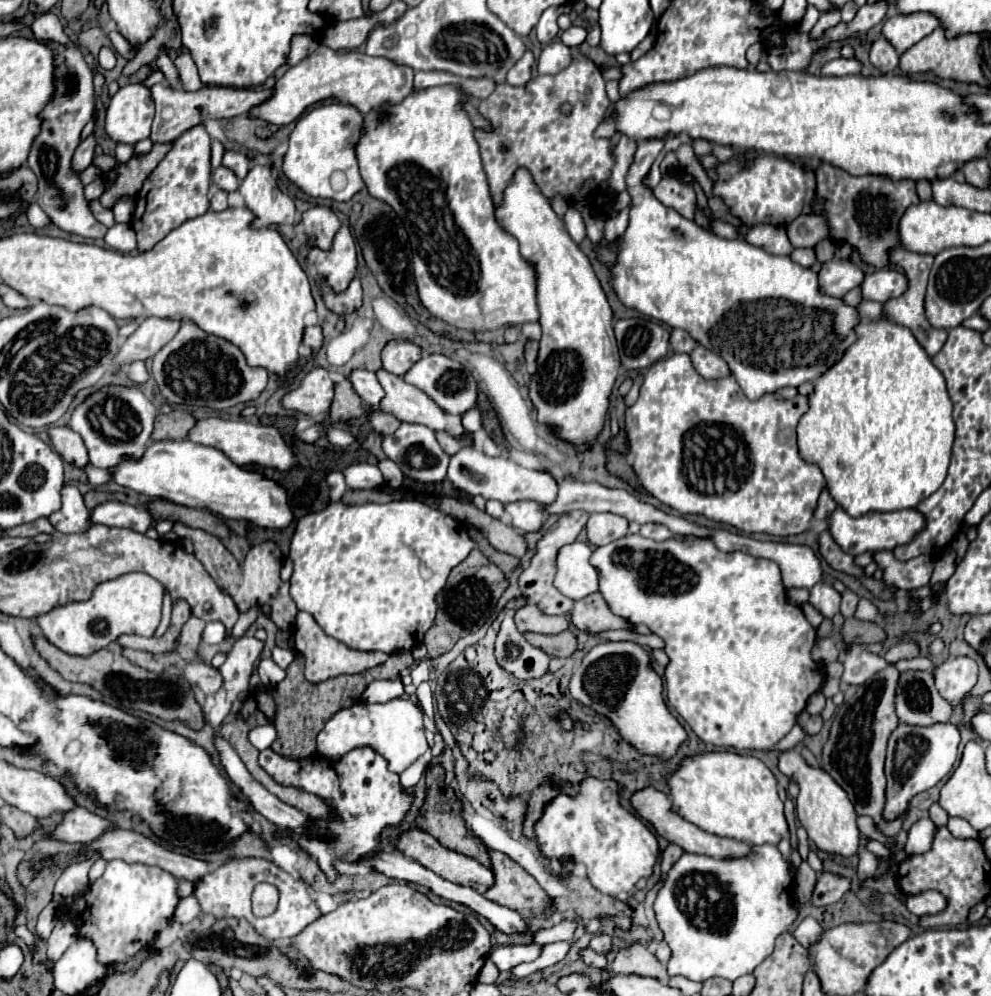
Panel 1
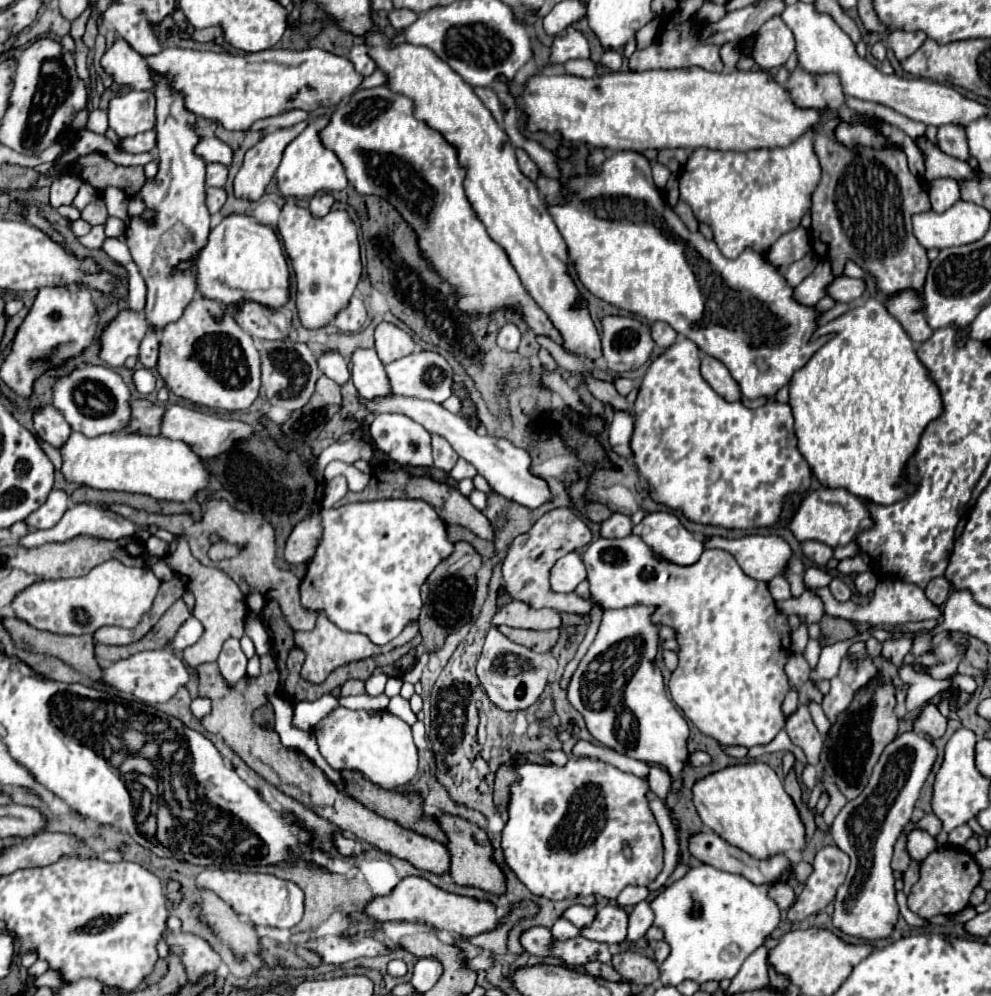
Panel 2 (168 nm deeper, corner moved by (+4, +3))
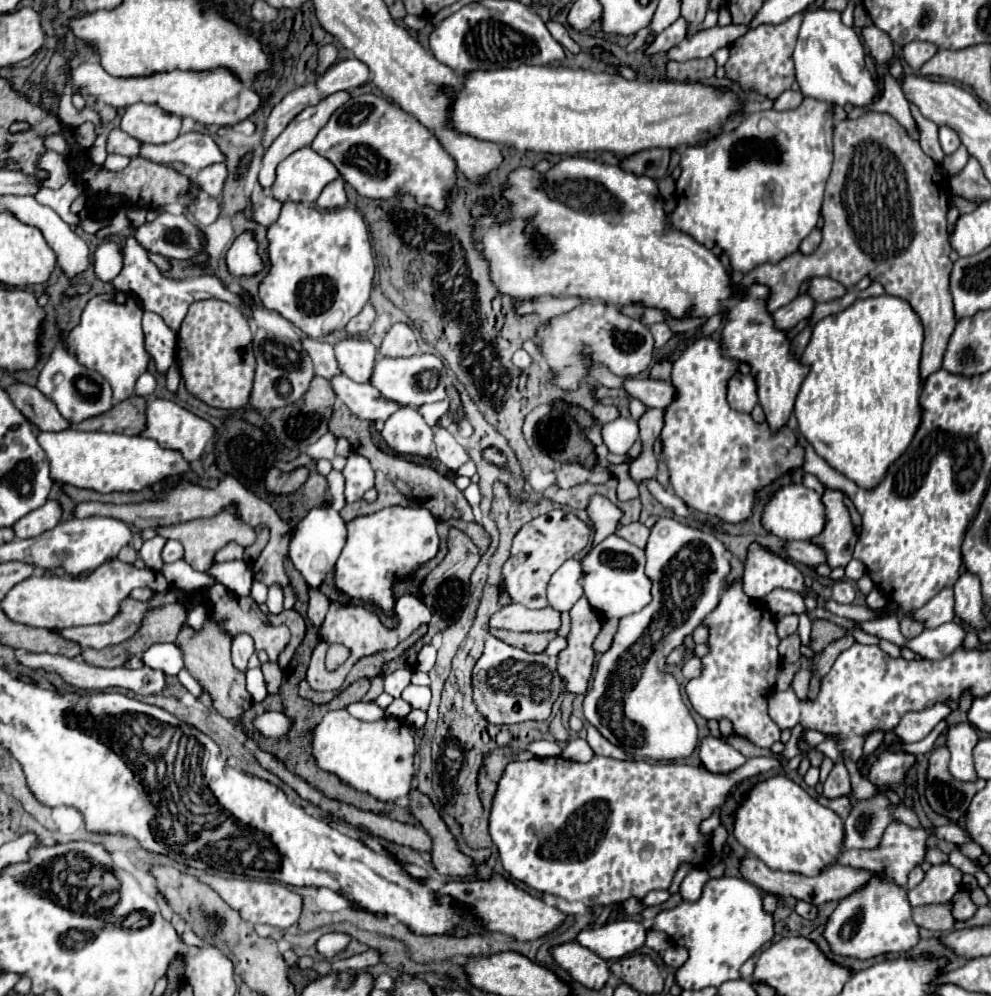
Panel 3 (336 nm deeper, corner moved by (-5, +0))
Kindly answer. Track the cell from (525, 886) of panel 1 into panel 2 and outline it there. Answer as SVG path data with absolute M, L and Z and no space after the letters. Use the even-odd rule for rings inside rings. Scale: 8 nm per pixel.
M451 814L439 816L437 822L447 836L447 844L445 844L449 852L449 872L447 874L461 886L477 886L487 892L501 894L505 890L505 876L499 870L499 866L491 860L491 842L487 840L485 832L477 828L475 824L459 816L451 816Z

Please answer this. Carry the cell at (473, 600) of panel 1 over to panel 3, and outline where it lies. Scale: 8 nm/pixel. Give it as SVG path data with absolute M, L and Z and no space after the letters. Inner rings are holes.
M450 529L450 539L448 539L448 555L446 559L428 573L428 577L422 583L422 601L426 603L426 607L432 611L432 621L428 625L428 633L424 637L424 643L430 643L430 639L438 633L444 631L446 627L454 625L464 607L468 605L468 595L470 595L470 575L474 571L474 567L480 561L480 551L478 547L458 529Z

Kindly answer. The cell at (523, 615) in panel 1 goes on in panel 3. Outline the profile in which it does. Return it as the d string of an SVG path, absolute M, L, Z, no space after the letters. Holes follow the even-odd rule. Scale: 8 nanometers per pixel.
M510 603L492 615L490 627L508 629L508 631L558 631L560 629L560 611L552 607L528 609L520 603Z

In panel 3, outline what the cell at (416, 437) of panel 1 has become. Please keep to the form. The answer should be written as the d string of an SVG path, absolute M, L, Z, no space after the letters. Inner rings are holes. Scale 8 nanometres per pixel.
M402 407L384 423L384 441L402 455L430 457L434 449L434 427L412 409Z

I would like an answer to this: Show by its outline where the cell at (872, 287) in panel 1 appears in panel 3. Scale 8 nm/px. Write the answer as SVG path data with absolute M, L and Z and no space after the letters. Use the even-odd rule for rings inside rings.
M814 277L810 281L808 293L816 303L828 303L828 301L840 299L846 293L846 287L840 285L838 281L832 281L830 277Z

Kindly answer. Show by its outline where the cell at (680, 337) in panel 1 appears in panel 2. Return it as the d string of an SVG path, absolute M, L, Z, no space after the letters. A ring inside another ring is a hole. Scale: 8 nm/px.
M653 322L651 324L651 338L659 348L669 348L677 340L677 332L667 326L665 322Z

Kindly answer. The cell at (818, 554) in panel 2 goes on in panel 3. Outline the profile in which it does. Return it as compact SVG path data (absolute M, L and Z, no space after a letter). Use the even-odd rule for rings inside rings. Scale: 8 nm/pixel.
M788 541L786 543L786 555L794 563L802 563L802 565L812 567L812 569L826 563L824 549L820 549L820 545L812 543L812 541Z

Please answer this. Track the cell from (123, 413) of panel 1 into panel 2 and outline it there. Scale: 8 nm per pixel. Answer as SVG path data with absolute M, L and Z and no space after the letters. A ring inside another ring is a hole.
M79 364L71 374L57 376L53 382L53 406L65 414L71 430L85 436L121 432L131 418L127 384L115 370L95 364Z

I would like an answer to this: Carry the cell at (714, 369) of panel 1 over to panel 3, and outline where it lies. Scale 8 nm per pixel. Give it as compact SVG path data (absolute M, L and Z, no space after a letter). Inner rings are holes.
M740 371L732 375L732 379L728 381L728 403L732 409L742 413L750 413L754 409L758 397L756 397L756 383L752 375L744 375Z

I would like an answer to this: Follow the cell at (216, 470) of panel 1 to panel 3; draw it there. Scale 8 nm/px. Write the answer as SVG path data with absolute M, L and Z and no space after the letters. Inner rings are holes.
M60 431L60 433L38 433L38 443L46 451L50 459L50 477L54 481L82 487L82 489L92 489L98 493L114 493L114 491L142 491L154 483L160 483L164 479L174 479L182 477L184 473L190 471L190 463L184 461L184 455L174 449L164 449L156 441L148 437L130 437L122 433L84 433L84 431Z

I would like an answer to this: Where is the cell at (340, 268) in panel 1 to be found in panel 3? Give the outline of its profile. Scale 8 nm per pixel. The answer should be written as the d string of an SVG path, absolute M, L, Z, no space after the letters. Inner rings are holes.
M286 201L278 221L268 227L268 241L270 267L260 283L260 299L266 309L278 311L308 337L320 339L332 331L344 329L346 323L368 303L374 281L374 259L368 227L356 209L342 207L334 211L320 211L304 203Z

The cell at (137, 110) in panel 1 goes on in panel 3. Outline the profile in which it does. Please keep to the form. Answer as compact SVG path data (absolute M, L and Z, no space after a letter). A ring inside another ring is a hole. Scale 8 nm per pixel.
M136 103L126 107L120 129L142 143L168 143L180 133L180 117L164 113L158 105Z

